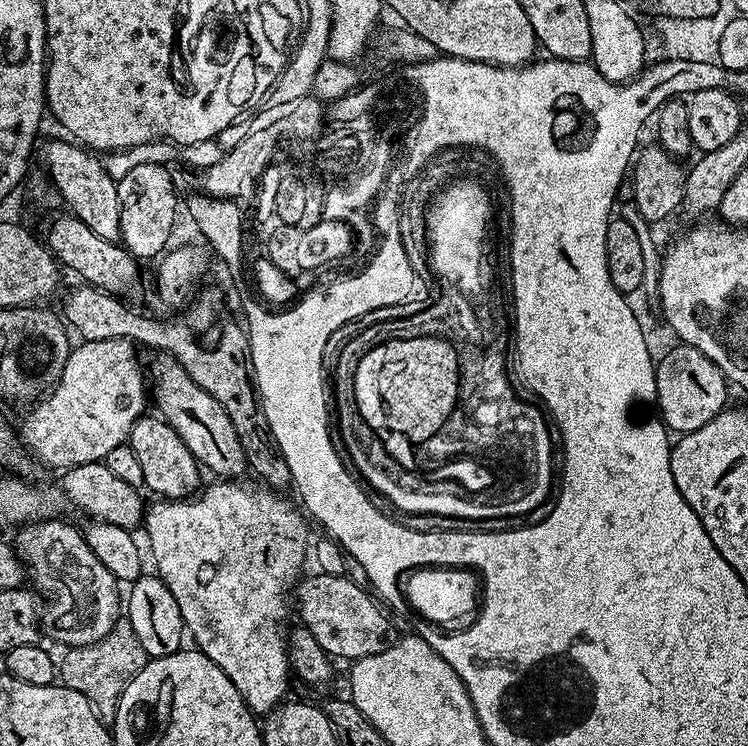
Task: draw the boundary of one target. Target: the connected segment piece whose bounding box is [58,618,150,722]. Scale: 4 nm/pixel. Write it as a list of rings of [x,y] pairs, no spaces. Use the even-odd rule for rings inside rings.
[[[127,618],[117,620],[106,638],[86,646],[68,648],[65,653],[58,660],[59,683],[70,690],[78,690],[78,694],[82,694],[92,703],[92,709],[105,722],[115,720],[116,707],[126,686],[150,659],[146,650],[142,650],[142,642],[138,642],[138,634],[134,634]]]

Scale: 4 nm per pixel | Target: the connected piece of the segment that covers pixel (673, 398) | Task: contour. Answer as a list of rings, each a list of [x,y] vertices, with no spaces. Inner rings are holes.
[[[677,343],[656,364],[656,406],[664,427],[672,434],[693,432],[724,411],[729,403],[730,385],[722,370],[694,346]],[[728,400],[728,401],[727,401]]]

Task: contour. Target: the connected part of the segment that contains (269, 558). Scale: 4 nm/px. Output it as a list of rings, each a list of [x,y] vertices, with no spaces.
[[[212,482],[208,489],[205,487],[199,494],[183,500],[157,499],[157,504],[147,505],[142,521],[143,531],[148,531],[148,544],[152,547],[152,556],[156,559],[158,575],[164,581],[165,586],[174,594],[174,602],[178,602],[178,610],[184,619],[184,627],[187,635],[196,639],[195,647],[210,658],[234,682],[238,694],[246,702],[246,706],[254,714],[267,714],[285,699],[288,692],[288,676],[290,680],[290,665],[288,663],[288,645],[286,643],[286,627],[283,620],[290,612],[290,589],[301,579],[300,567],[304,564],[304,555],[308,552],[308,524],[305,513],[295,503],[284,497],[279,491],[267,486],[260,486],[260,489],[247,488],[244,482]]]

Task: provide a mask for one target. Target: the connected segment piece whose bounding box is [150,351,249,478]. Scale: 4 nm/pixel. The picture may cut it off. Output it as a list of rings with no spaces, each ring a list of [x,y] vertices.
[[[157,351],[156,361],[150,368],[150,396],[156,399],[155,411],[159,413],[177,432],[178,437],[186,444],[190,454],[198,465],[207,467],[216,478],[240,478],[243,472],[249,471],[248,461],[244,459],[242,442],[238,442],[238,434],[234,434],[234,422],[230,422],[230,414],[186,374],[186,370],[177,362],[175,356]]]

